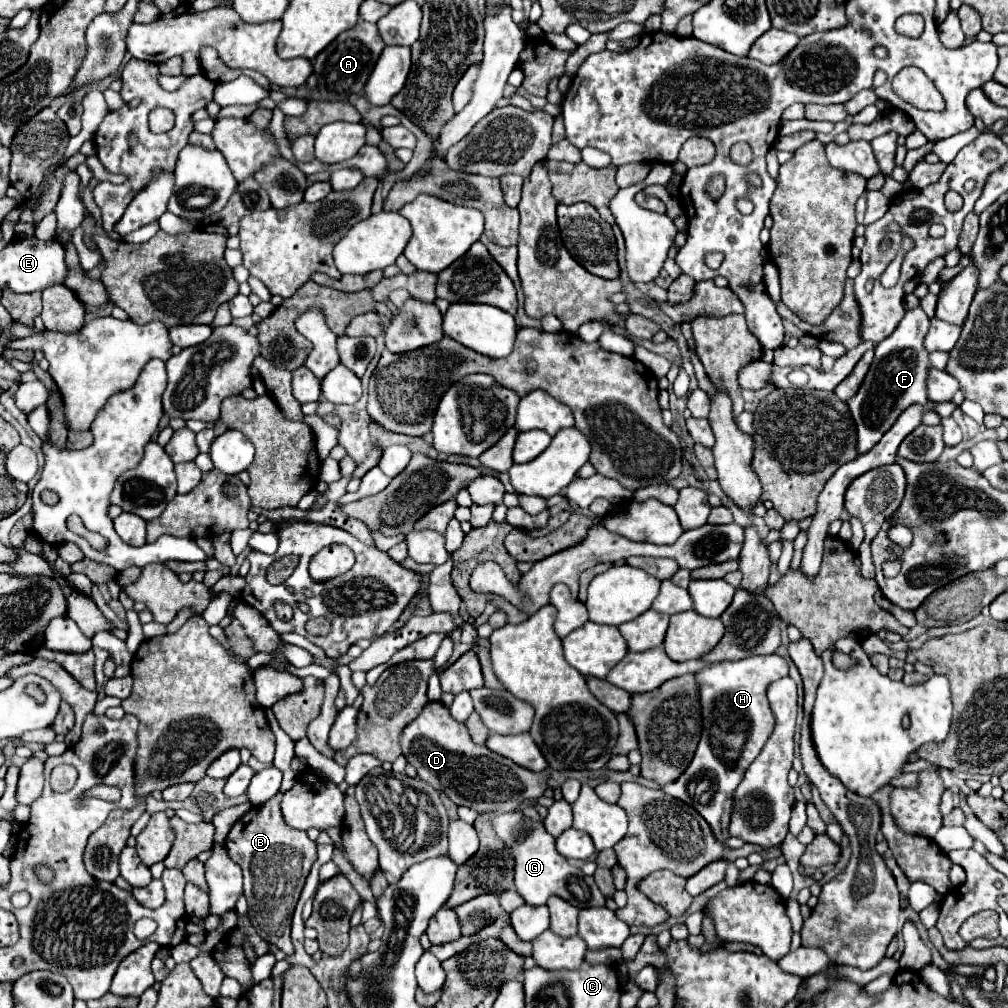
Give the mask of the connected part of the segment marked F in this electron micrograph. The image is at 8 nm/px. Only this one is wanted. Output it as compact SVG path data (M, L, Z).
M922 308L908 310L900 320L898 328L882 342L876 344L872 366L854 398L848 400L850 414L856 424L856 452L858 456L870 452L878 440L892 428L896 418L910 406L910 404L926 404L926 376L930 370L928 352L924 348L924 336L928 332L930 320L922 312Z

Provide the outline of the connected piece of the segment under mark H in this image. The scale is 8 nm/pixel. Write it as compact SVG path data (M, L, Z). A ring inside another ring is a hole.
M778 654L750 656L738 662L718 662L696 672L700 708L702 708L702 736L698 742L698 750L694 760L686 768L686 772L676 782L664 786L662 790L666 790L670 796L678 800L686 800L686 804L694 806L702 816L706 816L708 824L712 824L712 830L720 842L724 842L720 830L722 804L724 800L732 798L734 790L742 782L746 768L760 754L764 742L774 730L774 716L768 706L766 688L770 682L784 678L786 674L788 674L788 664ZM702 770L710 770L710 772L702 772ZM694 780L696 786L698 782L712 784L714 794L708 804L700 804L688 794L688 786Z

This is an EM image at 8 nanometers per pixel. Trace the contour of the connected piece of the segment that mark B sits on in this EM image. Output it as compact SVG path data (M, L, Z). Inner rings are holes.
M278 792L262 806L254 806L242 820L238 820L228 838L226 848L236 864L244 870L244 894L250 904L268 908L268 936L266 940L278 946L286 956L294 954L290 940L290 924L296 902L300 898L304 880L316 862L316 842L312 842L304 830L290 828L280 812L282 794Z

